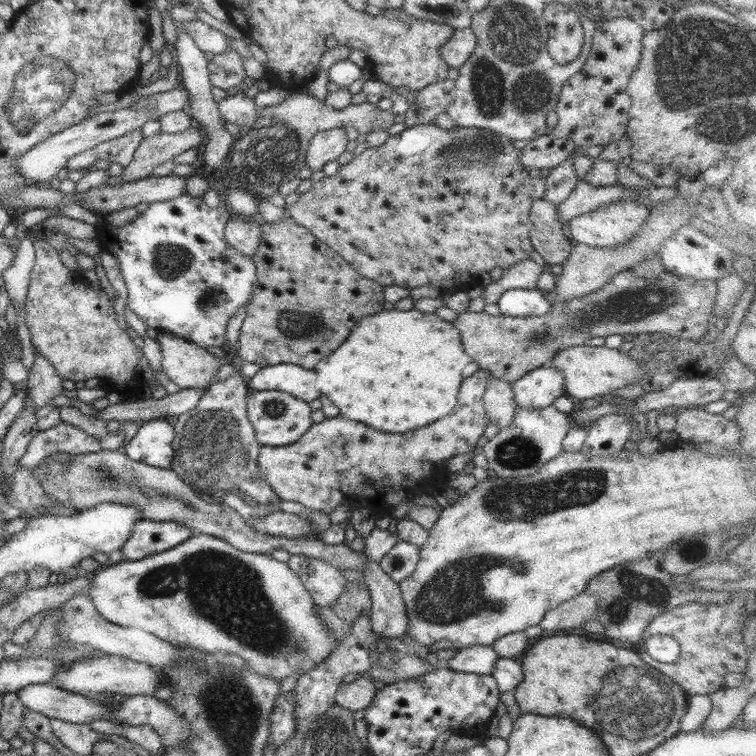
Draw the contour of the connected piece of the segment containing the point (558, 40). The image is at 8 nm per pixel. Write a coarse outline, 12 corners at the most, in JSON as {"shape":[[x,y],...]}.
{"shape":[[545,6],[547,49],[558,64],[578,58],[583,25],[569,6]]}

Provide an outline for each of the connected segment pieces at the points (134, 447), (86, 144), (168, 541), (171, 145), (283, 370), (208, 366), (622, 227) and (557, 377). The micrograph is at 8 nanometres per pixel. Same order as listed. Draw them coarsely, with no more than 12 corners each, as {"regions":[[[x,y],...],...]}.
{"regions":[[[172,419],[146,421],[127,442],[128,459],[170,469]],[[152,109],[102,112],[35,144],[13,164],[47,184],[68,157],[140,129]],[[139,520],[121,548],[123,560],[142,560],[194,534],[176,521]],[[196,125],[176,134],[160,130],[141,140],[121,178],[146,178],[189,148],[202,149]],[[296,364],[261,367],[251,392],[318,400],[316,372]],[[169,331],[159,332],[162,377],[207,391],[224,363]],[[614,201],[573,218],[575,243],[614,248],[635,237],[648,207]],[[536,368],[511,384],[517,406],[539,409],[565,395],[562,372]]]}

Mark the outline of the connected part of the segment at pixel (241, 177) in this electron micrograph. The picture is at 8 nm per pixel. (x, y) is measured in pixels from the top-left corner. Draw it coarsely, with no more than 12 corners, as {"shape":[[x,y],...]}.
{"shape":[[309,93],[258,107],[223,160],[225,180],[268,199],[306,165],[319,132],[389,129],[368,101],[334,110]]}

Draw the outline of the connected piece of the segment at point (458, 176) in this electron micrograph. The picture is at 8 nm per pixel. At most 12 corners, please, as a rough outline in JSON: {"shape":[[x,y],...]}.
{"shape":[[418,124],[288,216],[363,277],[468,292],[528,259],[502,134]]}

